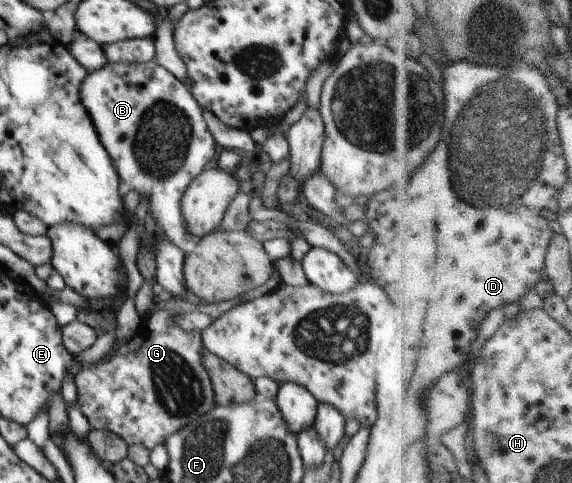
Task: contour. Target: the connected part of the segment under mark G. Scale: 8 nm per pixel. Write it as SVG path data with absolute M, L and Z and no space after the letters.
M160 309L143 317L137 334L114 353L84 367L75 376L78 410L88 419L92 430L108 429L122 437L127 445L140 443L152 450L195 418L215 406L215 393L208 371L204 369L204 343L200 331L184 331L174 323L174 314Z

